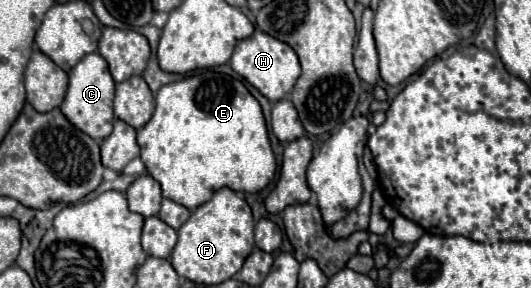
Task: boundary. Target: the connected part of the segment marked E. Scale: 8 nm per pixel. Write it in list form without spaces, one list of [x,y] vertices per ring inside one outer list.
[[[228,65],[212,67],[182,81],[164,85],[156,95],[152,119],[138,131],[138,145],[142,149],[140,159],[144,161],[146,171],[160,183],[164,197],[188,209],[200,207],[222,187],[242,193],[262,191],[276,173],[276,159],[268,141],[260,103],[250,95],[244,81]]]

